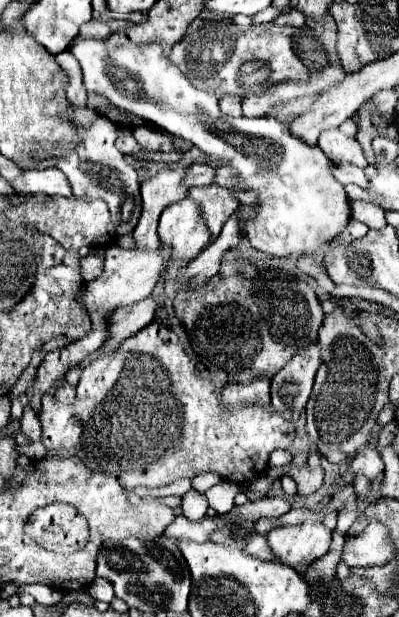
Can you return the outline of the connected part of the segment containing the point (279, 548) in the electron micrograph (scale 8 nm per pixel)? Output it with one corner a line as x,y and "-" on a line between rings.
304,521
300,525
276,527
266,539
274,551
274,561
298,565
320,559
330,549
332,531
322,521

